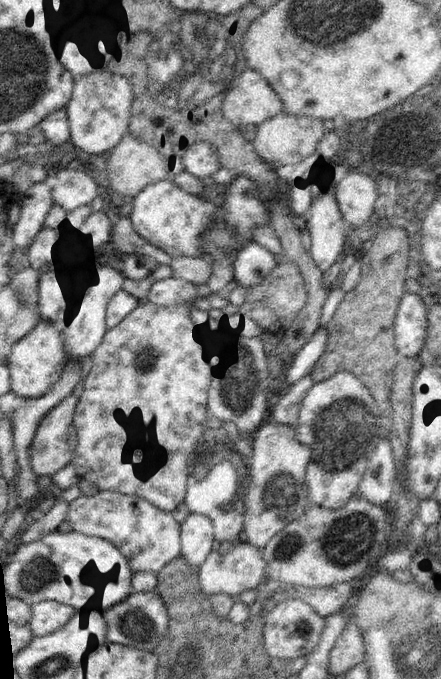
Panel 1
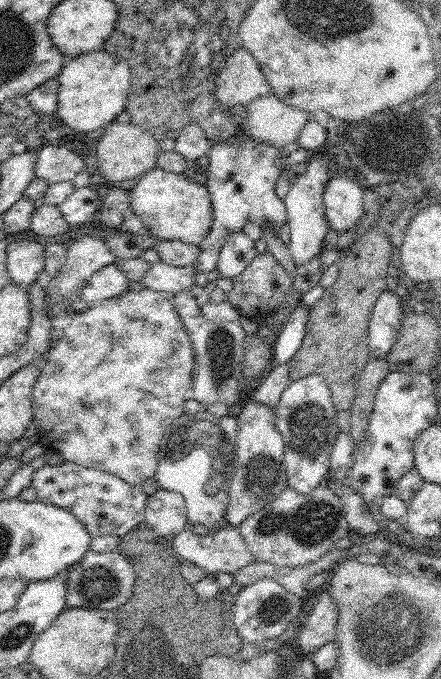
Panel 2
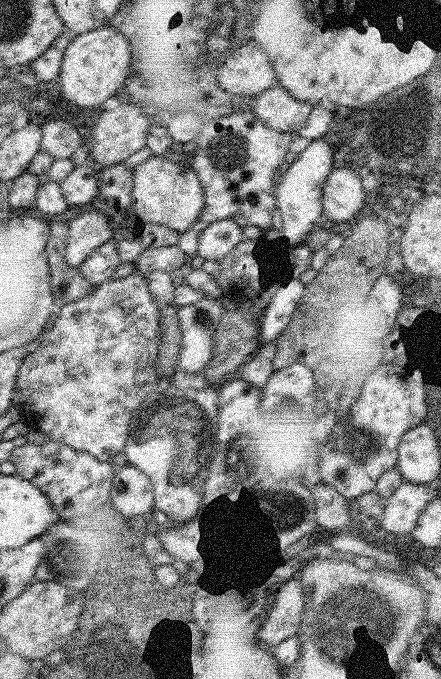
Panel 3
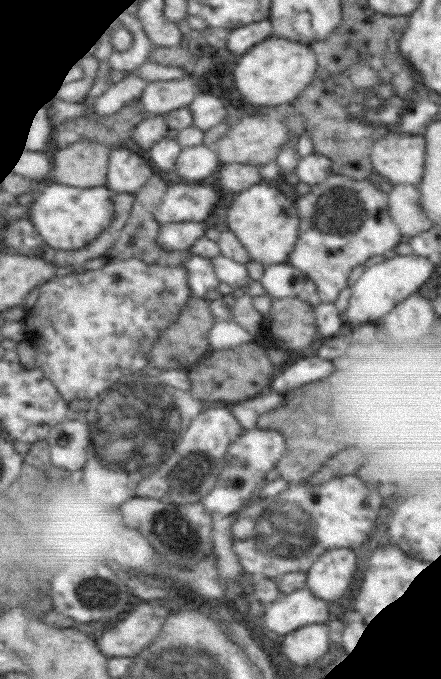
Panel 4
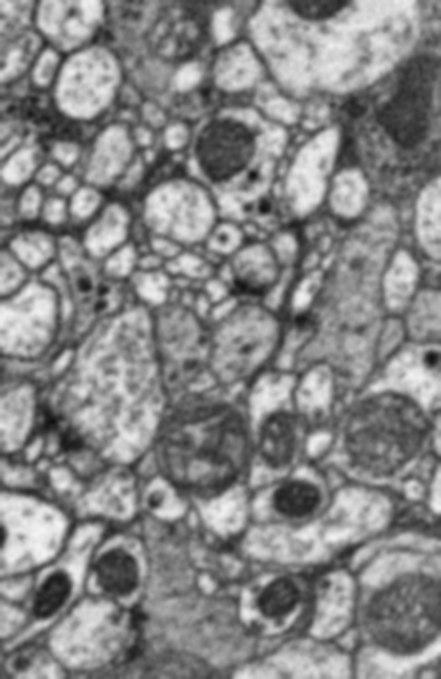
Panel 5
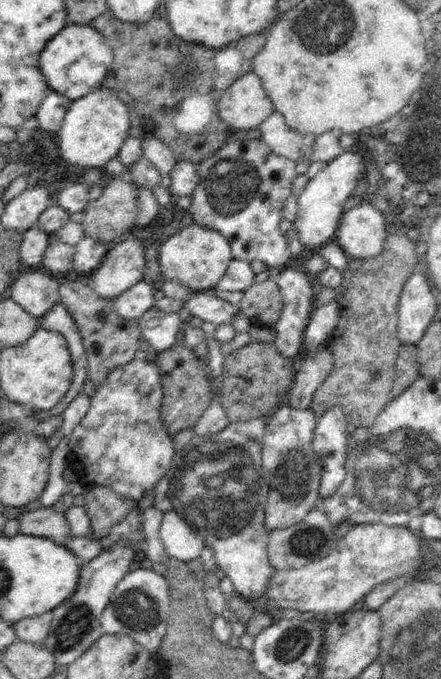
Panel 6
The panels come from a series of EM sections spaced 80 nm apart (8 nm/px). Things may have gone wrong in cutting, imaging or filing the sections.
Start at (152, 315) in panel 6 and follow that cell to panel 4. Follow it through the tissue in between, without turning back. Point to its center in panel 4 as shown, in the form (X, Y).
(201, 278)

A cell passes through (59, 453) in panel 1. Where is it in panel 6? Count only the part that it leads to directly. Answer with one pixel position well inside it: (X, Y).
(22, 464)

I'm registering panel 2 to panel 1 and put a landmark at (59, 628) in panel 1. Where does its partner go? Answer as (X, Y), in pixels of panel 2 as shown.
(16, 604)

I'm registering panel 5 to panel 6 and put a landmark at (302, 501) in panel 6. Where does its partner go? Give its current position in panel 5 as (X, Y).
(286, 459)

